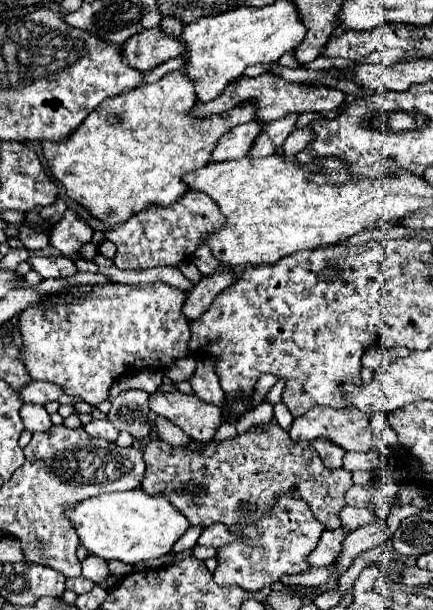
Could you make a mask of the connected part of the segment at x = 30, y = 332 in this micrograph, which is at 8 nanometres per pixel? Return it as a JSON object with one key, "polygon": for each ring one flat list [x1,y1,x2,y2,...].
{"polygon":[[166,283,154,285,74,285,66,291,52,295,48,303,28,307,20,315,22,333,22,363,28,367,32,379,50,381,60,385,68,395,76,395,90,405,98,405,108,399,108,389,120,375,144,369,168,369,176,361,188,355,190,327,182,313,186,291,180,291]]}

